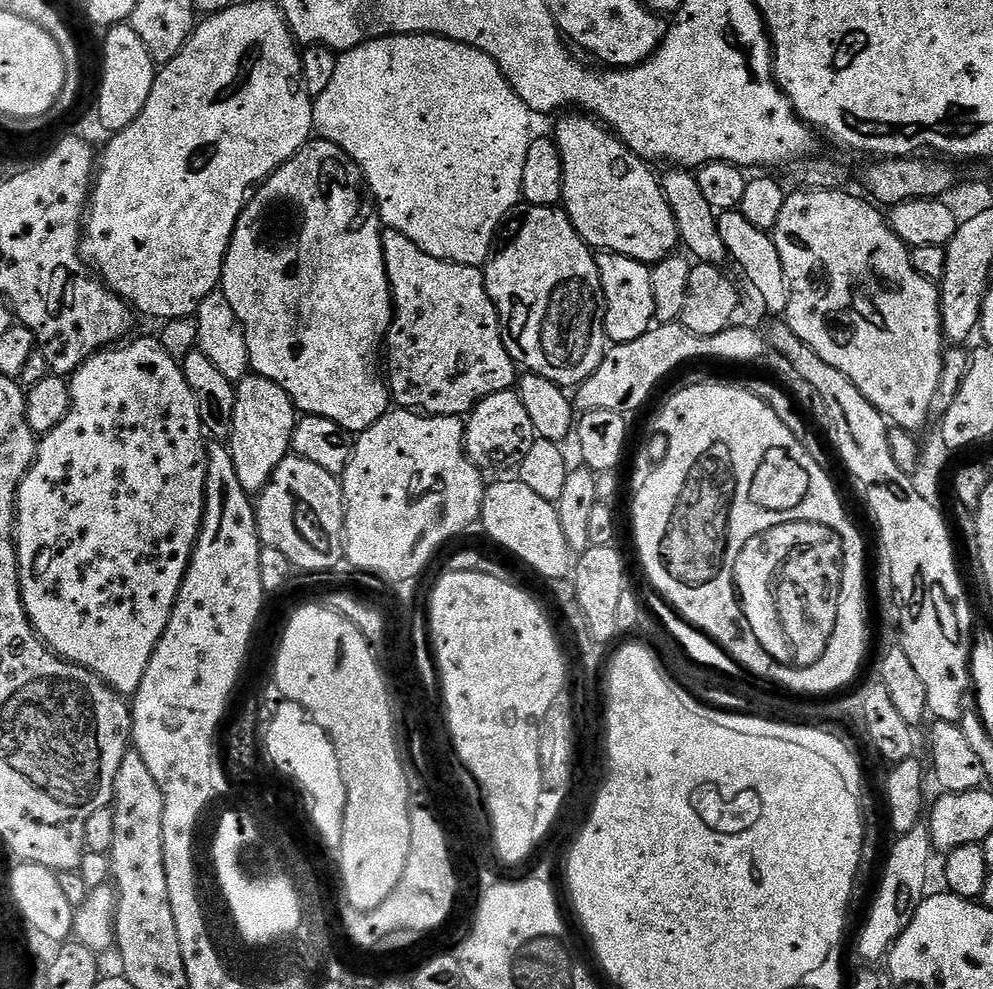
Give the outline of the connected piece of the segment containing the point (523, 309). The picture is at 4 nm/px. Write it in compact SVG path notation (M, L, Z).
M528 206L523 210L525 212L521 216L512 214L503 221L502 227L498 232L498 243L493 247L482 268L484 285L488 291L489 298L494 302L496 313L500 319L502 342L506 346L510 358L515 360L521 369L527 370L531 375L550 378L550 382L561 386L569 386L568 384L572 384L571 386L579 386L586 378L590 378L590 374L594 374L594 370L598 370L598 366L602 362L606 351L602 297L600 294L600 275L598 274L596 258L593 249L589 248L585 240L574 230L568 213L564 211L563 207L553 206L543 208L542 206Z

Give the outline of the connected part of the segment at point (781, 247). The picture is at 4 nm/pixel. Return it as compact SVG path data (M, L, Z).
M803 190L785 195L782 214L778 214L778 222L771 230L771 238L777 246L778 255L782 262L782 270L785 272L785 282L788 285L789 304L786 313L786 323L788 328L826 366L834 366L834 370L842 370L858 390L867 400L884 415L885 420L891 422L897 428L905 428L907 432L915 433L916 428L920 428L927 422L928 416L933 415L932 403L934 394L938 390L938 382L942 376L942 362L944 361L944 349L946 341L944 339L944 329L940 327L940 296L939 289L933 281L922 278L918 270L914 270L914 264L910 262L910 249L903 244L894 234L894 230L888 225L885 213L879 207L873 206L867 199L859 200L856 196L851 196L848 192L841 190Z

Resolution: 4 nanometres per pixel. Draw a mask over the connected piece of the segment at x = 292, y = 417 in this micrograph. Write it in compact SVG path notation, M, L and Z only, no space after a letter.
M248 374L236 384L236 400L232 404L232 427L226 437L226 447L234 474L242 482L242 490L259 494L268 485L274 470L290 454L292 435L298 419L298 409L292 399L270 378Z

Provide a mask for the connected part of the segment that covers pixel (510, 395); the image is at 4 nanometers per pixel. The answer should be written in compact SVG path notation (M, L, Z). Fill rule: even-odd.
M512 390L482 398L466 417L464 451L481 470L504 468L507 464L519 465L537 439L534 422L530 422L530 414L526 414L526 406L522 406L519 395Z

